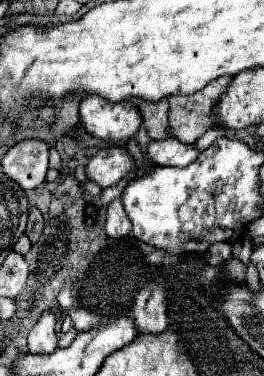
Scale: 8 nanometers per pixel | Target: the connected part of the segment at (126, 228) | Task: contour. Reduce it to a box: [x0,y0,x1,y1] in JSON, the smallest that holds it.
[106,199,130,239]

